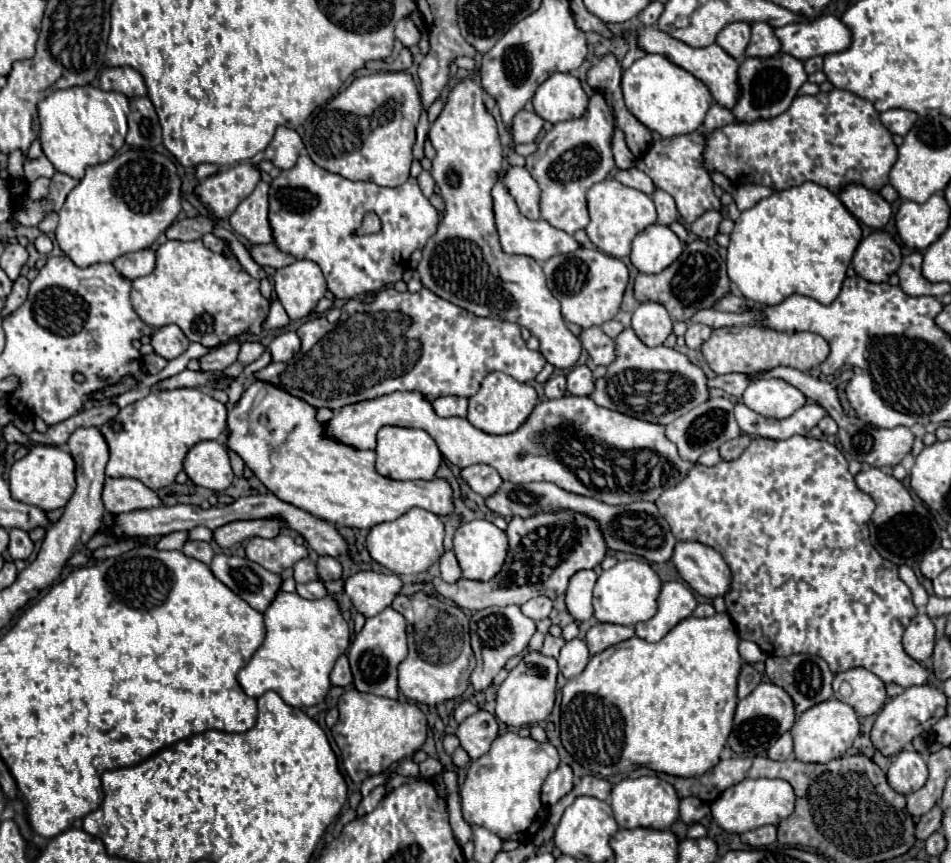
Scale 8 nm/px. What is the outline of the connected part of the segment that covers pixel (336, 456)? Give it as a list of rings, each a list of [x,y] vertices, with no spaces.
[[[254,381],[238,401],[228,411],[228,427],[230,437],[226,445],[236,451],[244,463],[254,471],[254,475],[282,501],[292,503],[332,525],[338,527],[356,527],[356,529],[370,529],[384,521],[394,521],[412,507],[422,507],[426,511],[432,511],[438,517],[444,517],[454,511],[452,501],[452,487],[446,479],[434,477],[430,481],[394,481],[388,477],[382,477],[376,467],[374,451],[360,451],[352,449],[348,445],[336,443],[334,439],[328,439],[322,435],[324,425],[314,419],[316,409],[308,407],[302,399],[296,399],[288,395],[286,391],[280,391],[278,387],[272,387],[264,381]]]

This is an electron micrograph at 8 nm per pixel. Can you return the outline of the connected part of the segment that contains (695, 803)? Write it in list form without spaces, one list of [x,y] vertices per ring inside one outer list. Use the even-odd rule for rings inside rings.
[[[686,797],[686,799],[680,801],[680,819],[686,825],[698,823],[708,813],[710,813],[710,807],[706,803],[702,803],[700,799],[696,799],[696,797]]]

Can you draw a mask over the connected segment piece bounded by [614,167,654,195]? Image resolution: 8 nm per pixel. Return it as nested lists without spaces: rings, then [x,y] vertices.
[[[630,167],[630,169],[616,169],[614,173],[614,179],[620,181],[622,185],[626,187],[634,187],[646,195],[650,195],[654,191],[654,183],[652,179],[648,179],[648,175],[644,175],[642,171],[638,171],[636,167]]]

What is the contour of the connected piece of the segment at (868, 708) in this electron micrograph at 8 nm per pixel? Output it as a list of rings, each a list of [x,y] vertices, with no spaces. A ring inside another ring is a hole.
[[[848,669],[848,671],[838,673],[834,677],[834,693],[840,701],[848,703],[862,717],[878,713],[882,709],[882,705],[886,703],[886,699],[888,699],[882,679],[876,677],[868,669]],[[842,683],[848,683],[852,687],[850,697],[840,697],[838,695],[838,687]]]

